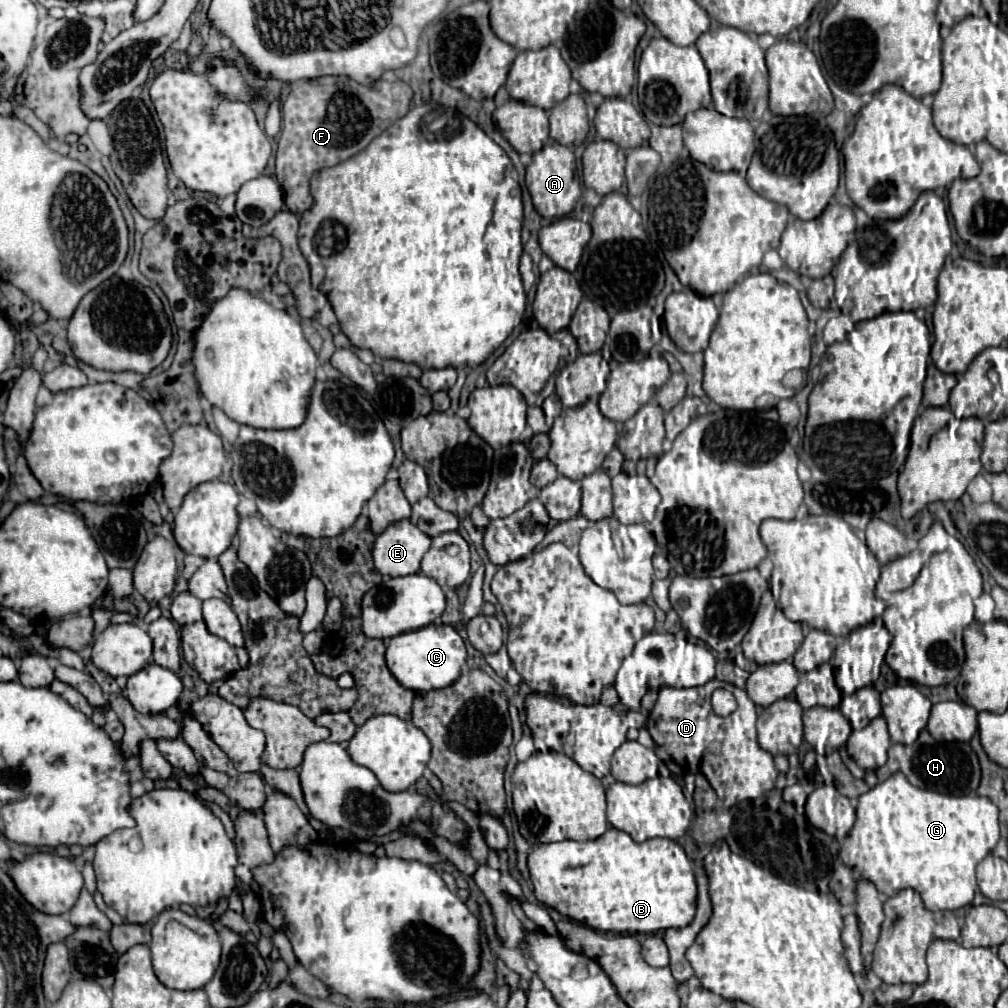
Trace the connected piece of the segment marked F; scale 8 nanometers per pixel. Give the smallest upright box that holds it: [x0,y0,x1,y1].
[276,76,414,214]

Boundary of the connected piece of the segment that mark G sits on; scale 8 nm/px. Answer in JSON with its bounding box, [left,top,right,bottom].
[840,772,998,910]

